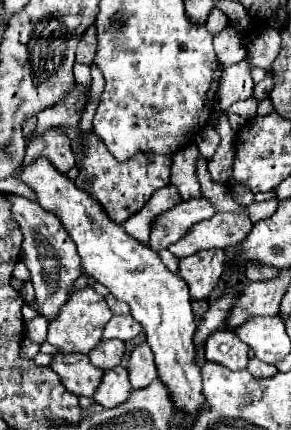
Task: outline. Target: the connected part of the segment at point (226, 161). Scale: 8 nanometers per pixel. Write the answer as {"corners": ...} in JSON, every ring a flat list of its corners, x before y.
{"corners":[[222,112,222,116,220,116,216,132,222,136,222,144,220,144,218,152,214,154,214,158,208,162,208,168,210,168,210,176,214,178,214,182,228,184,232,162,234,162,234,150,236,150,234,148,236,146,236,132,230,128,226,112]]}

